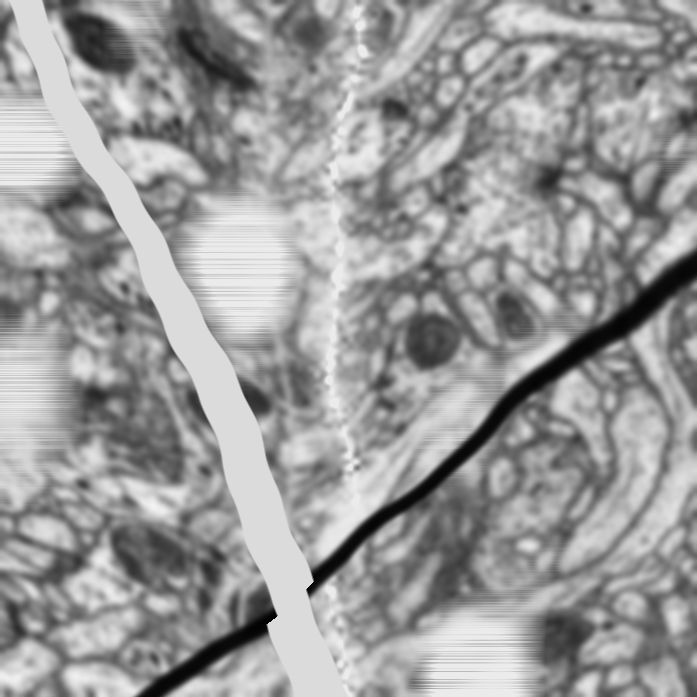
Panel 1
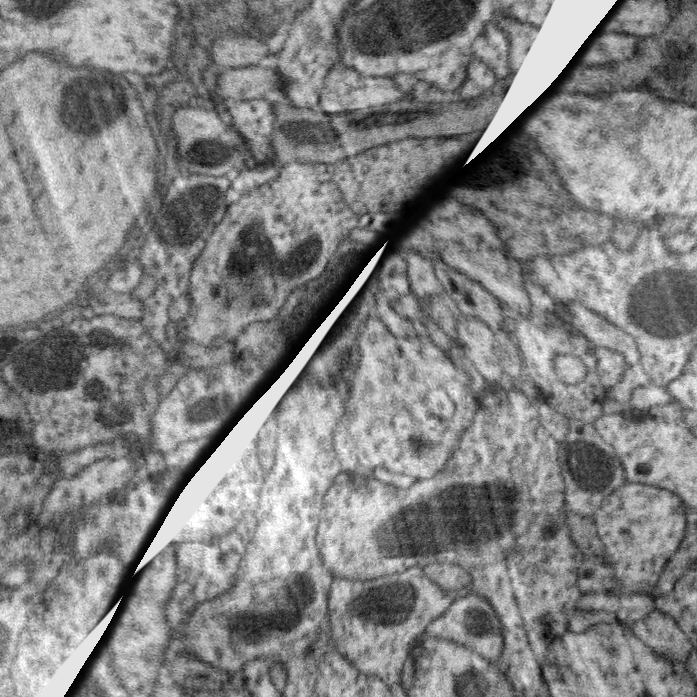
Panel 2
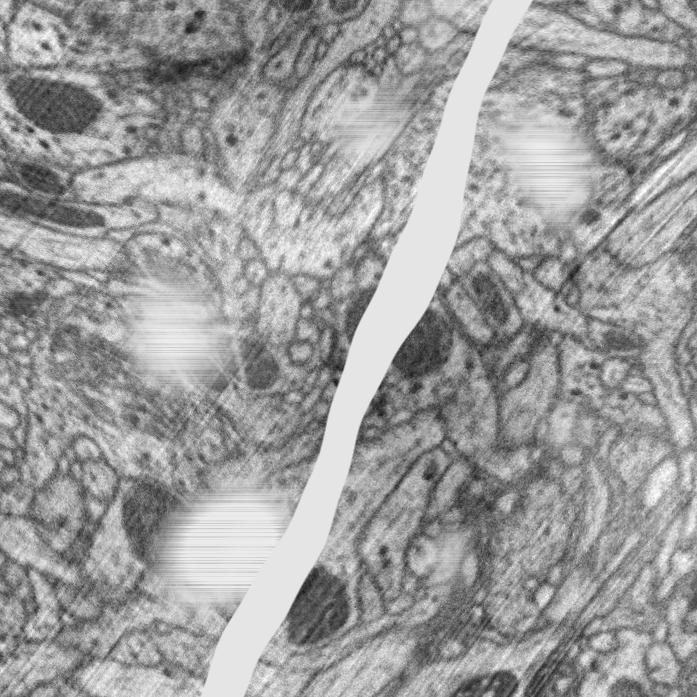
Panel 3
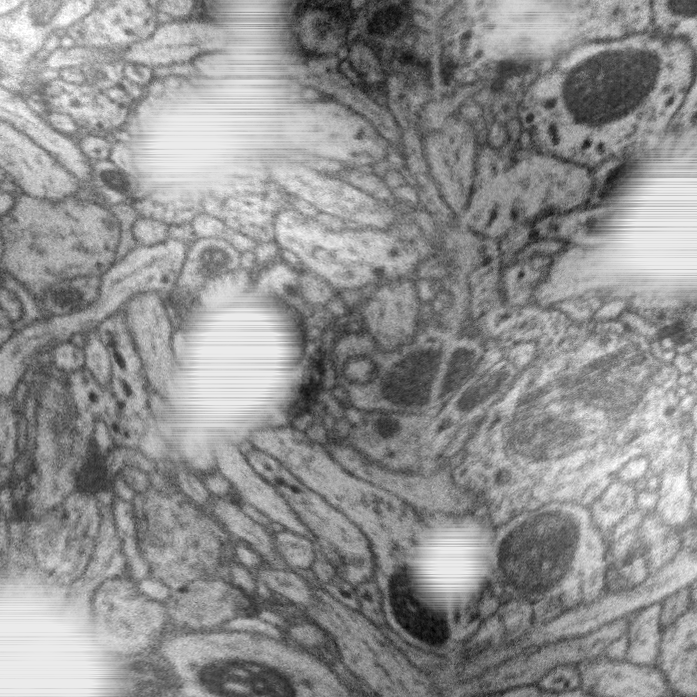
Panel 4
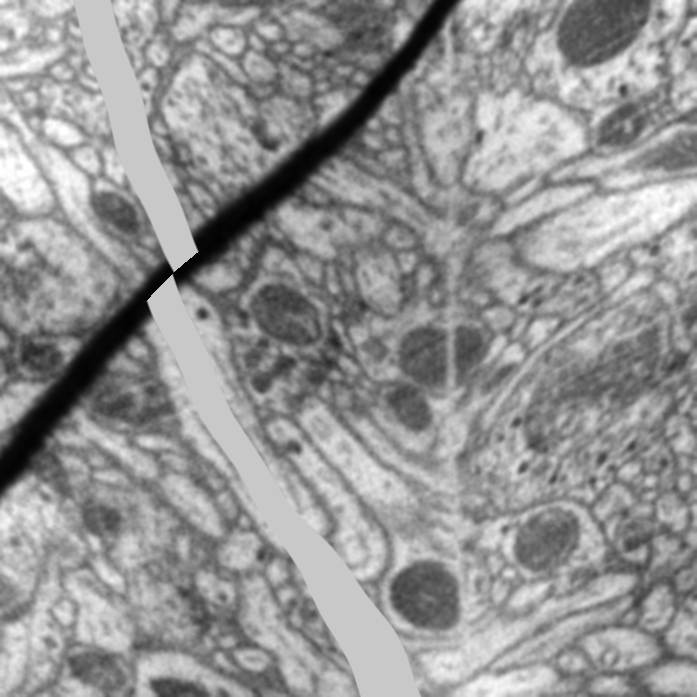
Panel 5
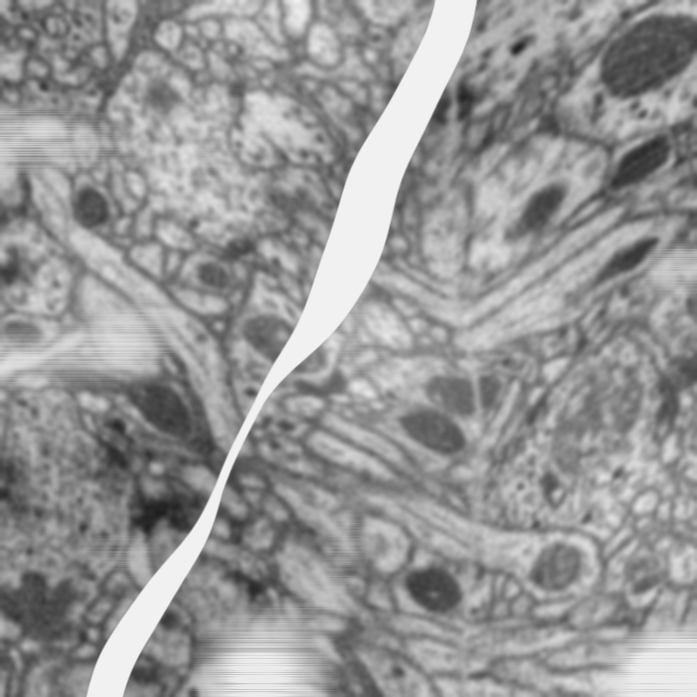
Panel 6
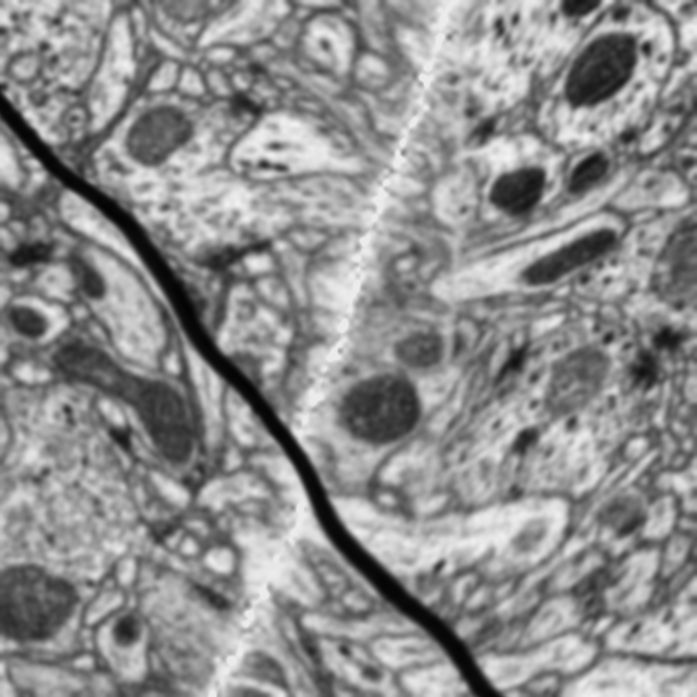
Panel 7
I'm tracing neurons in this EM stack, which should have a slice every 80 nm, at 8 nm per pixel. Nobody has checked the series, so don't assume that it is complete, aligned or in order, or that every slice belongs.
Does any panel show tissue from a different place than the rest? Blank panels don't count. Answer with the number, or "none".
2

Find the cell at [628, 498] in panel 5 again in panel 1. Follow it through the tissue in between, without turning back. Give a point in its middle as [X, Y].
[81, 518]

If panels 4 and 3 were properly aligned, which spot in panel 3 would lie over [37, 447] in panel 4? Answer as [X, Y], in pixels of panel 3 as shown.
[682, 452]

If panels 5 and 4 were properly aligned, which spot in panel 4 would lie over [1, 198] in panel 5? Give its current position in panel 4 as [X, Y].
[13, 179]

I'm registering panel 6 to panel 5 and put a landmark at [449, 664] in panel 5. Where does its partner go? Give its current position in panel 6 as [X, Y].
[449, 659]

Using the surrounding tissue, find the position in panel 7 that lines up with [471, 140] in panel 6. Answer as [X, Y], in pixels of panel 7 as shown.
[476, 129]

